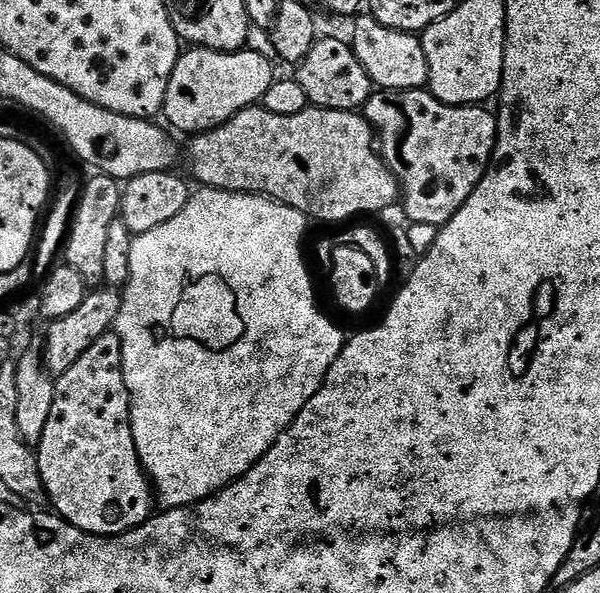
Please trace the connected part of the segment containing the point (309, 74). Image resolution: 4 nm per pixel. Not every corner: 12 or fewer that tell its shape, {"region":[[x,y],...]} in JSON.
{"region":[[316,39],[297,79],[317,108],[354,112],[373,85],[346,39]]}

